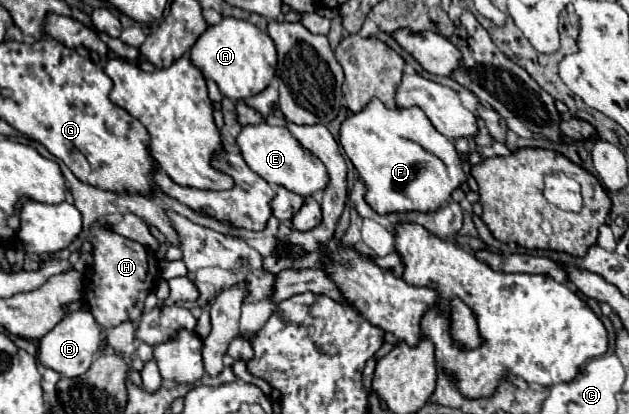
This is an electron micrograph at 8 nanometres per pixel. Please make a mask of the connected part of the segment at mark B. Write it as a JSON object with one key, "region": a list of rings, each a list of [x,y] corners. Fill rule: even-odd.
{"region":[[[79,310],[75,314],[67,314],[65,320],[61,320],[53,330],[49,330],[39,340],[37,356],[39,356],[39,362],[45,368],[55,370],[63,378],[73,378],[73,376],[81,376],[89,370],[93,358],[97,356],[97,352],[101,348],[101,340],[103,340],[101,328],[97,326],[91,312],[89,310]]]}

